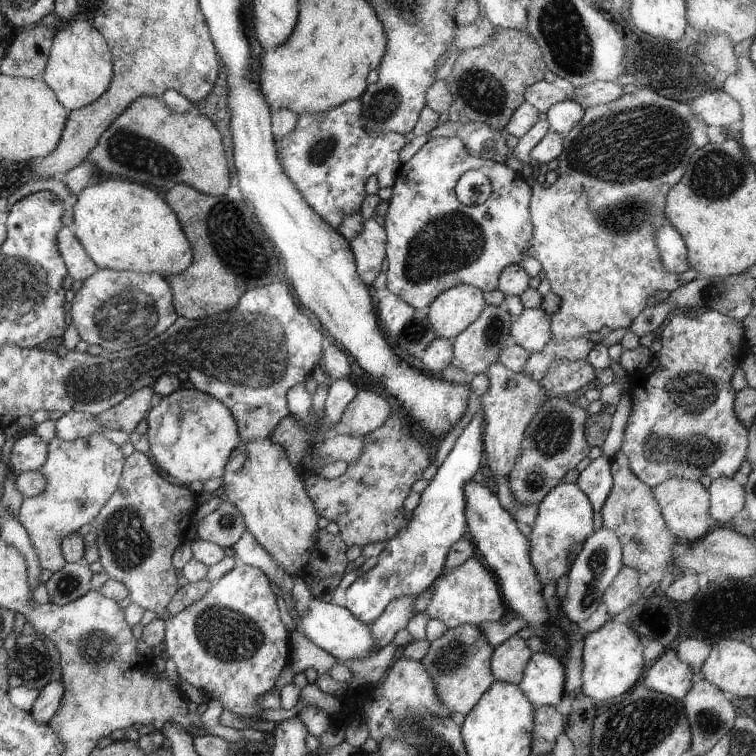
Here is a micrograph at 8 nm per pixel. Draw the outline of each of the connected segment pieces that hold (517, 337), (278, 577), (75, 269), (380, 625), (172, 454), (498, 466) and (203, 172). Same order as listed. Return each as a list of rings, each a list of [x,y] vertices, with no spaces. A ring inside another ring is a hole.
[[[541,308],[537,310],[523,310],[517,320],[511,324],[511,344],[517,344],[531,354],[541,352],[547,342],[551,340],[551,330],[549,330],[549,314]]]
[[[249,532],[243,534],[243,538],[233,546],[231,554],[239,560],[239,564],[263,570],[281,590],[291,590],[291,586],[295,586],[295,582],[291,582],[293,578],[273,562],[271,554],[263,550]]]
[[[63,226],[59,230],[57,246],[59,246],[59,252],[61,252],[63,260],[65,260],[65,266],[69,266],[69,276],[73,280],[85,282],[89,276],[93,276],[99,270],[99,266],[89,258],[89,254],[81,246],[81,242],[75,236],[73,228]]]
[[[401,596],[389,602],[385,612],[369,626],[373,638],[377,640],[377,648],[383,648],[389,642],[393,642],[393,636],[399,630],[403,630],[409,624],[409,620],[415,616],[413,608],[415,608],[415,596]]]
[[[179,388],[167,398],[159,398],[159,404],[147,412],[145,422],[153,462],[157,462],[157,468],[167,478],[175,478],[179,486],[189,486],[193,480],[205,482],[209,478],[221,478],[229,458],[241,446],[237,424],[227,406],[195,388]]]
[[[491,364],[485,370],[485,376],[489,380],[489,390],[481,396],[481,410],[483,410],[483,454],[485,454],[485,466],[493,472],[495,478],[507,478],[513,470],[525,428],[533,420],[533,416],[539,412],[539,408],[547,402],[549,394],[541,392],[541,384],[535,382],[529,374],[515,374],[503,364]]]
[[[161,98],[135,100],[99,138],[85,160],[97,164],[105,174],[125,178],[133,184],[161,188],[167,192],[173,184],[185,184],[207,196],[223,194],[229,184],[221,136],[201,114],[169,112]]]

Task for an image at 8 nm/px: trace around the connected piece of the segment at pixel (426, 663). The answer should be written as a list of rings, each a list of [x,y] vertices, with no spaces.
[[[461,624],[453,630],[447,630],[441,638],[433,640],[427,648],[427,654],[423,656],[421,664],[429,672],[439,702],[447,706],[451,716],[455,712],[469,714],[469,710],[479,702],[479,698],[485,694],[485,690],[495,682],[495,676],[491,674],[491,656],[493,646],[487,642],[479,626],[473,624]]]

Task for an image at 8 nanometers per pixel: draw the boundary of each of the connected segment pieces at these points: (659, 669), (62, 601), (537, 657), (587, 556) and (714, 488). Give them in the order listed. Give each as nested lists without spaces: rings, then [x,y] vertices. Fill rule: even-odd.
[[[665,650],[663,656],[649,670],[645,670],[643,684],[681,702],[691,692],[695,678],[699,678],[699,672],[695,672],[687,662],[679,660],[675,650]]]
[[[79,558],[73,564],[65,564],[63,570],[55,572],[49,576],[45,582],[47,594],[49,594],[49,604],[55,606],[65,606],[81,598],[91,590],[91,568],[85,558]]]
[[[533,654],[529,666],[523,670],[523,680],[519,682],[521,692],[535,706],[555,708],[565,696],[565,670],[563,662],[553,654]]]
[[[599,528],[595,530],[581,546],[581,550],[575,554],[571,568],[567,572],[567,594],[565,598],[561,598],[561,612],[565,618],[569,618],[569,622],[581,624],[583,620],[587,620],[595,608],[603,602],[603,594],[609,588],[609,584],[617,578],[619,570],[623,568],[623,546],[617,538],[617,534],[609,528]]]
[[[717,478],[709,484],[709,516],[715,524],[727,524],[731,518],[745,510],[745,486],[731,478]]]

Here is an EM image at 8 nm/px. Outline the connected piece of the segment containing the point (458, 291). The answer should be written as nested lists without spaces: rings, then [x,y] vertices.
[[[465,284],[441,292],[427,308],[427,320],[431,330],[439,334],[437,338],[451,342],[457,334],[471,326],[471,322],[475,322],[487,306],[483,294],[483,290]]]

